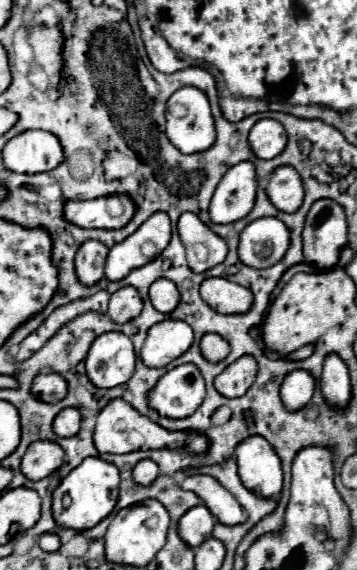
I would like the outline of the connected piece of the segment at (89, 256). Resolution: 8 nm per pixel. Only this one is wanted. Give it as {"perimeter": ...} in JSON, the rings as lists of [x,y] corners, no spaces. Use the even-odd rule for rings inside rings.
{"perimeter":[[[88,240],[80,246],[76,254],[76,276],[84,286],[94,286],[104,278],[106,256],[108,248],[104,248],[104,244],[96,240]]]}

